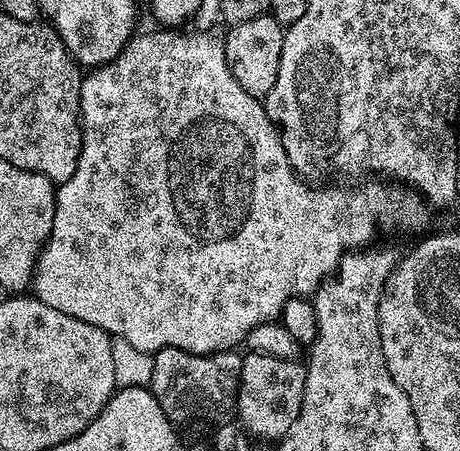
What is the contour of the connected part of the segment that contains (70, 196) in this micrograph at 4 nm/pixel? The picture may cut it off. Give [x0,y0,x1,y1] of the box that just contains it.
[33,27,428,355]

